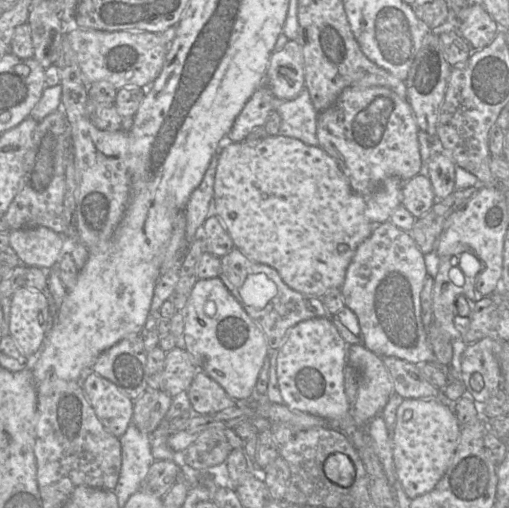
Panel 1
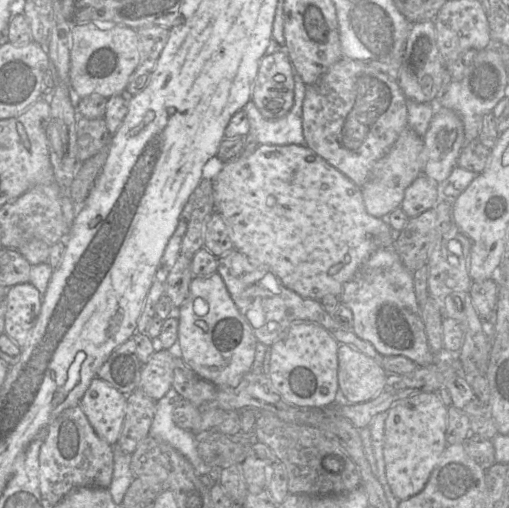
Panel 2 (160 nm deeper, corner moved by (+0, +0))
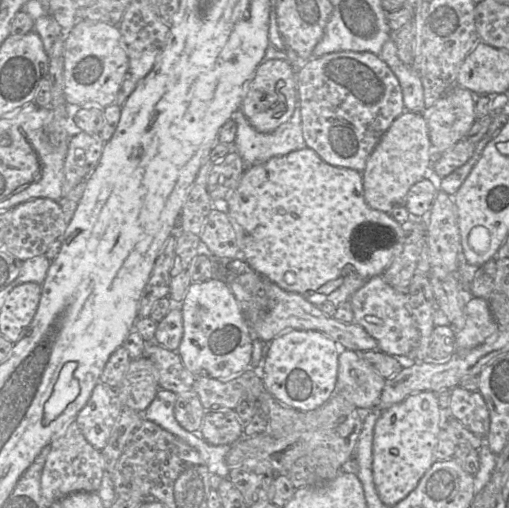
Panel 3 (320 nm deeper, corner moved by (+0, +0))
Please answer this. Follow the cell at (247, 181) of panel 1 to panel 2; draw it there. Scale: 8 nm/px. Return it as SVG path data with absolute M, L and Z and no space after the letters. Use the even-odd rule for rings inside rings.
M259 145L253 153L246 157L224 162L223 168L213 180L213 190L214 210L225 221L234 249L246 255L256 264L268 267L288 289L306 299L321 300L328 294L340 296L344 285L352 278L362 263L376 250L392 247L400 232L395 231L382 218L370 215L364 205L362 188L306 145Z

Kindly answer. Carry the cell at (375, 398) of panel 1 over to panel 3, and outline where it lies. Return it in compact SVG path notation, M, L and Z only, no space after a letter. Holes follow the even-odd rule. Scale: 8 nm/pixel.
M346 349L339 355L335 393L360 411L368 412L378 407L385 382L386 379L356 351Z

